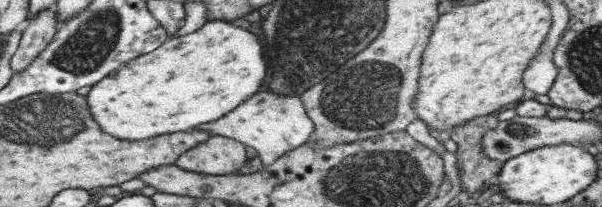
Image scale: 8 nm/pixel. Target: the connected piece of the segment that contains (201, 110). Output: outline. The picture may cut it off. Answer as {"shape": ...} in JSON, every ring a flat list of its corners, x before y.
{"shape":[[210,21,196,33,170,38,155,52,130,61,116,73,98,81,86,96,103,131,108,131,120,139,144,141,148,137,186,131,224,117,228,111,234,111,246,99,262,91,268,75,268,61,258,35,226,21]]}

